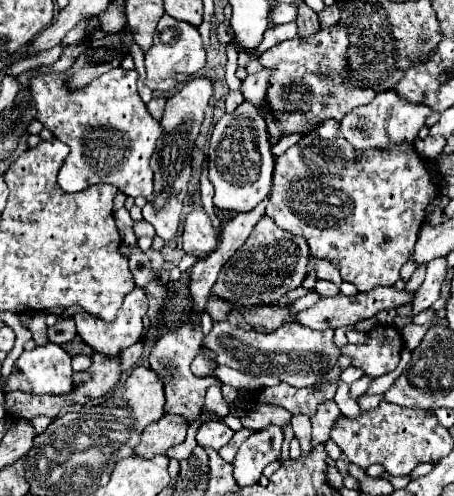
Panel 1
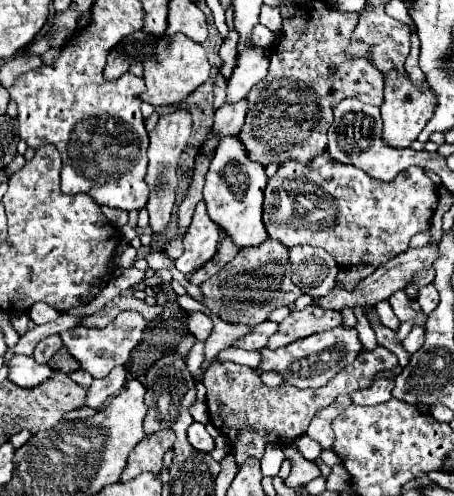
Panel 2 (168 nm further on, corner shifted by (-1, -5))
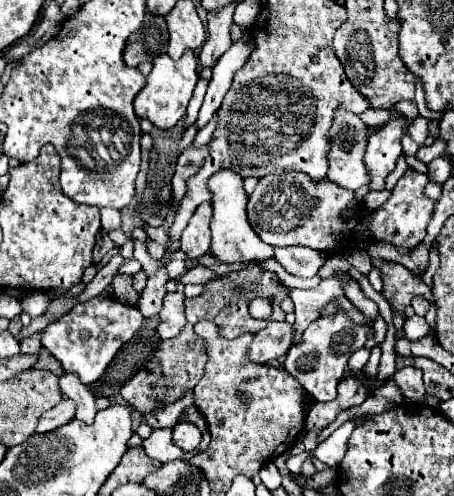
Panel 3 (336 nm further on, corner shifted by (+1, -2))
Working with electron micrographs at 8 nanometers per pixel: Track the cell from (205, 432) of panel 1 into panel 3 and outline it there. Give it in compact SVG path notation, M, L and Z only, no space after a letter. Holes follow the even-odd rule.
M176 423L176 427L172 429L172 443L176 447L180 447L182 451L194 451L200 445L200 431L196 429L196 425L190 423Z

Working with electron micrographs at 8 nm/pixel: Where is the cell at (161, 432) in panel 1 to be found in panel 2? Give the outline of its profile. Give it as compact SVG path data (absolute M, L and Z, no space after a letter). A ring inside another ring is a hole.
M160 430L156 434L146 436L130 454L128 466L122 472L120 480L130 480L138 476L140 472L160 472L162 470L162 458L166 450L170 450L176 442L176 434L172 430Z

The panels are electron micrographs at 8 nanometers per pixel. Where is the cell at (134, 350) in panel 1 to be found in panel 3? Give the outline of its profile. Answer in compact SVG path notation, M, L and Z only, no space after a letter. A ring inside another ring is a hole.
M64 399L62 403L58 403L56 407L52 407L52 411L46 411L40 415L36 433L48 433L48 431L56 431L58 427L66 425L68 421L72 421L76 415L76 405L70 399Z

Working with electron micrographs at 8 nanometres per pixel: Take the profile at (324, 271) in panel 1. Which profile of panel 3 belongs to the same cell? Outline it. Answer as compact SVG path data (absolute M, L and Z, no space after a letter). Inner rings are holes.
M276 247L274 259L292 275L314 277L324 265L324 253L312 251L308 247Z

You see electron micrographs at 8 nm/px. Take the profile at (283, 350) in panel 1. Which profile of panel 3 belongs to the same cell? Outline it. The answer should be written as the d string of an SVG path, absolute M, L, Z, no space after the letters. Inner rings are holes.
M338 311L330 317L318 317L304 331L300 345L292 345L288 349L284 367L302 383L302 387L314 397L314 401L332 401L336 397L336 385L346 373L346 363L350 355L364 347L370 329L370 325L354 323L344 311Z

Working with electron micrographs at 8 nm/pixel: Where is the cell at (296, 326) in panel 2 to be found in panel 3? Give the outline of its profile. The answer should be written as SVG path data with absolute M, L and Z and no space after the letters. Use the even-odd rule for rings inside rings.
M286 321L268 323L268 327L254 335L254 341L248 347L248 361L252 363L268 363L286 355L292 345L292 325Z

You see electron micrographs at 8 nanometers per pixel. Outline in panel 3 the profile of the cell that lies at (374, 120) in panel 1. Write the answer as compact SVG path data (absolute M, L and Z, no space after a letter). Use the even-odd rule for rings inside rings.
M344 109L336 111L332 125L332 149L328 153L328 175L326 179L334 185L356 191L368 183L368 173L364 171L364 145L368 125L360 121L358 115L352 115Z

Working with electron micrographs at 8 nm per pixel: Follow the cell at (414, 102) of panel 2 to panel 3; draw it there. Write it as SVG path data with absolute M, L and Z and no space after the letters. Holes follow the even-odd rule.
M404 117L390 119L380 131L370 135L366 153L364 153L364 165L368 171L368 189L370 191L382 191L386 185L386 177L394 171L398 157L402 155L402 133L406 129L408 121Z

